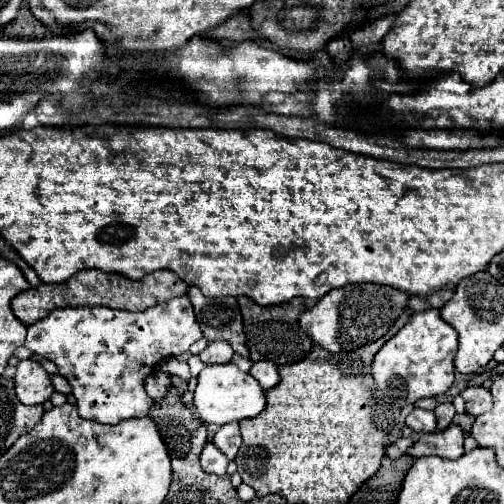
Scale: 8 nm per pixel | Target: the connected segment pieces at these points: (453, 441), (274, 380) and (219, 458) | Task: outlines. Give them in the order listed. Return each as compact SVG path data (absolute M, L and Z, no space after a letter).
M451 423L445 431L433 431L425 433L413 447L407 449L407 455L411 457L425 457L425 455L437 455L445 459L457 459L463 451L463 439L465 433L457 423Z
M257 361L253 363L251 371L249 371L259 383L261 387L267 391L271 387L275 387L279 383L279 373L277 373L277 365L273 365L271 361Z
M211 441L205 445L203 453L201 453L201 467L207 473L215 473L215 475L225 475L227 473L227 463L229 459L225 457L225 453L221 453Z

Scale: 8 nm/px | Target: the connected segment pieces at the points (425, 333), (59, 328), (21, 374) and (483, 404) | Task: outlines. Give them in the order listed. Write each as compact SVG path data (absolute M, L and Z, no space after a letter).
M427 309L413 313L411 319L393 335L381 351L375 355L371 373L385 397L397 399L403 405L413 405L421 397L437 397L447 393L455 379L455 359L457 353L457 331L447 325L437 309Z
M187 295L169 299L167 303L161 303L157 307L149 307L145 311L115 311L109 307L67 307L67 309L55 309L51 311L43 321L37 321L35 325L27 327L27 339L25 347L29 347L33 353L47 357L53 361L59 369L59 373L71 383L73 395L77 399L79 415L97 421L97 423L121 423L125 419L133 417L147 417L153 399L145 393L143 379L151 375L159 361L171 355L181 355L189 351L189 347L203 337L201 327L195 321L193 305Z
M25 359L17 365L15 391L25 405L41 405L53 395L55 389L51 375L37 361Z
M467 387L461 397L465 399L465 407L467 407L467 413L471 415L481 415L485 411L491 409L493 405L493 397L491 393L485 389L485 387Z

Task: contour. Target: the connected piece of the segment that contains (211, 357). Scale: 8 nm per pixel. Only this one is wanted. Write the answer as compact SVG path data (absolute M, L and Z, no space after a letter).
M213 341L199 353L203 363L229 363L233 357L233 347L225 341Z

